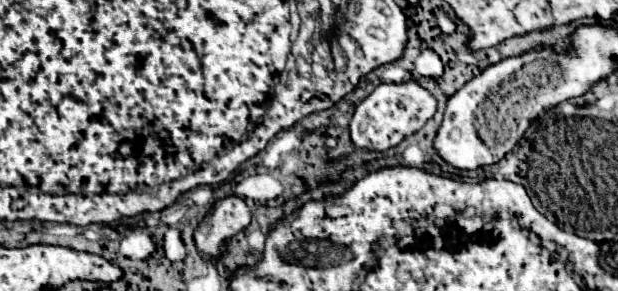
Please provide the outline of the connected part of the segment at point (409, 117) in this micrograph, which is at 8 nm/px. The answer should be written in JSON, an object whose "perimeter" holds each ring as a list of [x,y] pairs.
{"perimeter":[[[409,80],[403,84],[379,84],[355,110],[351,120],[351,140],[359,148],[385,152],[397,146],[403,138],[421,130],[423,124],[433,118],[437,108],[435,96],[419,82]]]}

